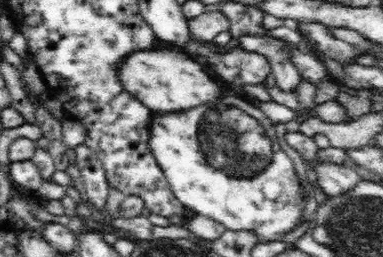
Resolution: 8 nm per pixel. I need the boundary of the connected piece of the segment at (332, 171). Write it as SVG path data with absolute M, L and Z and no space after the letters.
M339 163L320 164L315 172L323 192L331 197L353 192L357 184L364 180L357 172Z

